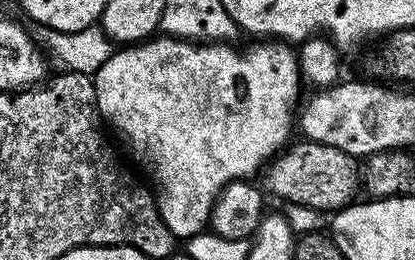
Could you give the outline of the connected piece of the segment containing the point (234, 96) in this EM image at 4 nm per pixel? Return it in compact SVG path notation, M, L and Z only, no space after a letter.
M158 34L149 40L122 46L111 51L108 62L104 62L104 66L100 66L100 70L94 73L92 77L94 89L96 90L98 113L109 127L111 124L112 127L119 128L126 135L126 140L130 143L135 158L154 175L154 180L158 183L156 199L160 210L160 218L164 218L164 226L168 226L168 230L172 230L172 234L179 241L188 241L193 236L198 236L201 232L207 231L214 204L218 201L219 194L226 189L226 186L231 184L233 180L254 178L257 172L259 175L265 169L267 163L291 143L290 131L295 131L296 128L295 108L299 103L298 91L301 90L302 86L304 87L304 79L299 68L298 53L286 42L250 43L254 44L248 45L247 48L238 49L233 48L236 46L230 42L197 44L192 40Z

